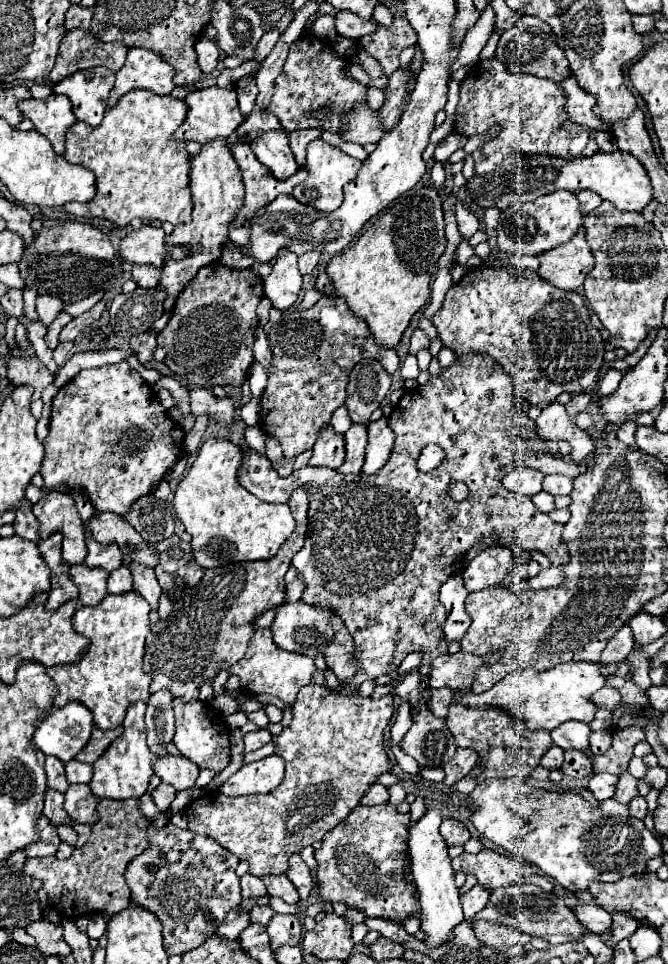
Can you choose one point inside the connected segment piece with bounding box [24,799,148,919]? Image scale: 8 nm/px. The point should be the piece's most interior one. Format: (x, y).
(91, 882)

